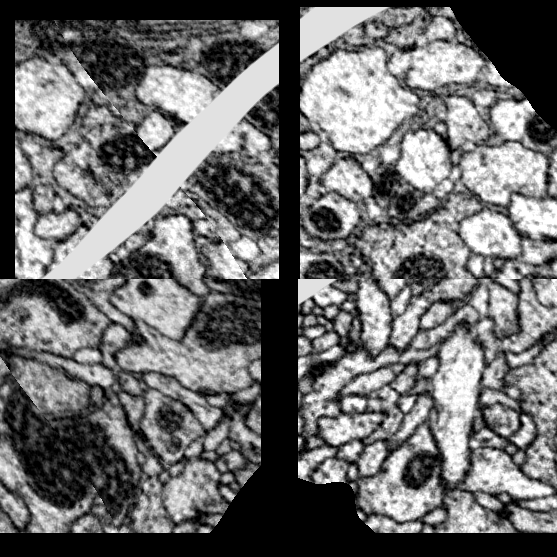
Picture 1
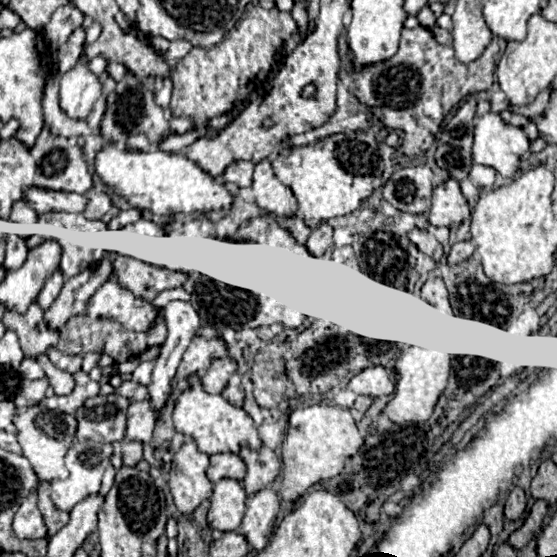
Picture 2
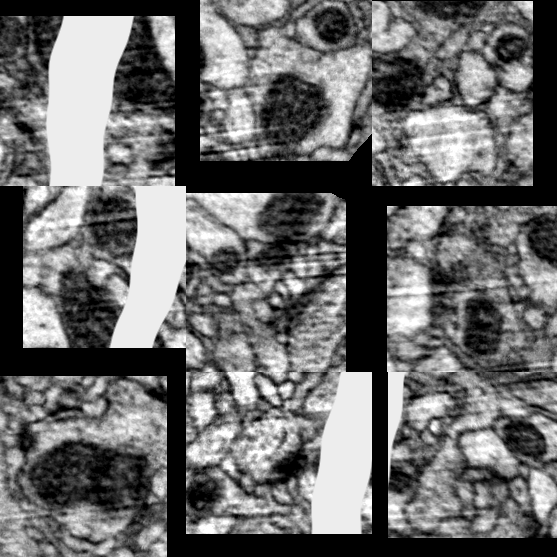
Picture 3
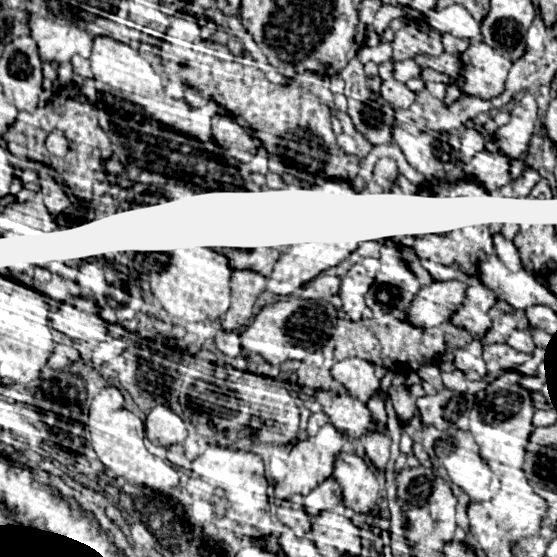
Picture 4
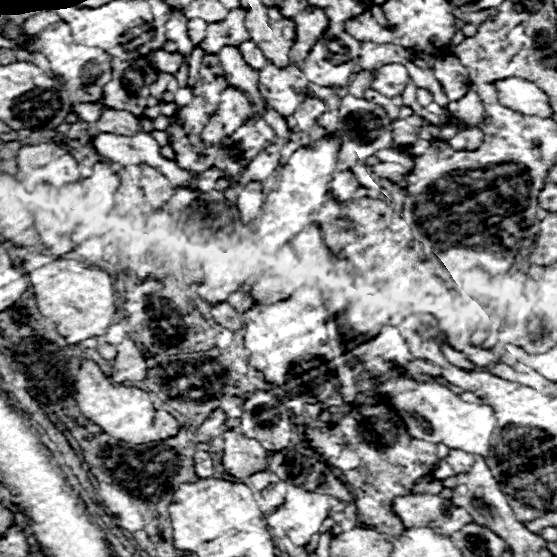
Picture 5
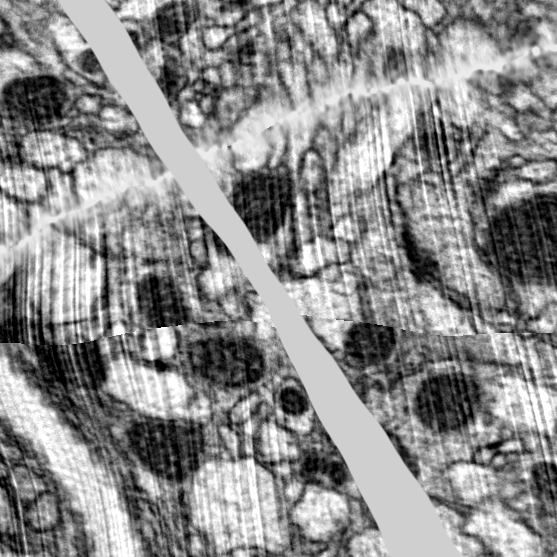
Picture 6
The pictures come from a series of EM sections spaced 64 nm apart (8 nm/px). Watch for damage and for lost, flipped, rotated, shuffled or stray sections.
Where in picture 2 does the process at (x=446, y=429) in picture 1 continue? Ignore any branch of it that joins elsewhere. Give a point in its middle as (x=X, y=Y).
(x=169, y=184)

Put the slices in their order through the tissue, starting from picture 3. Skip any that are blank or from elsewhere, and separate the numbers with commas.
3, 4, 5, 2, 6, 1

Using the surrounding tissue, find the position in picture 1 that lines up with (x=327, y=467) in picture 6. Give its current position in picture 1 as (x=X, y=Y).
(x=396, y=201)

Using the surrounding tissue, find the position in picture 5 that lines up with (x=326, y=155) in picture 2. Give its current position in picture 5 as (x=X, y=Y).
(x=314, y=344)

